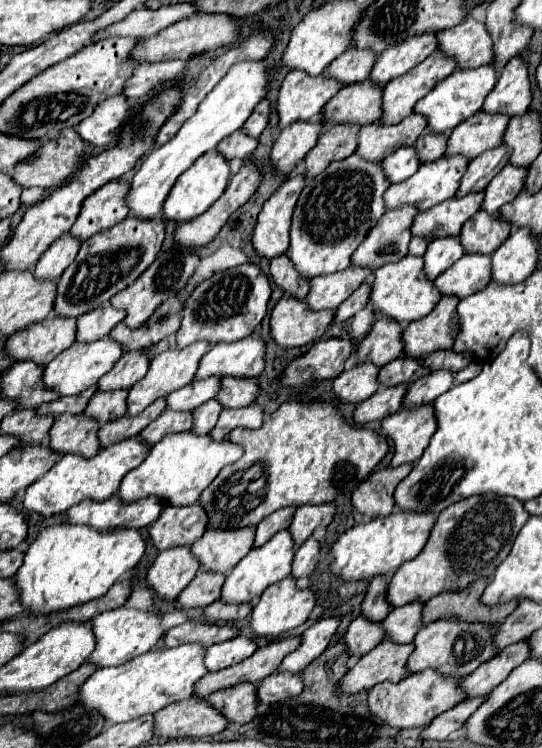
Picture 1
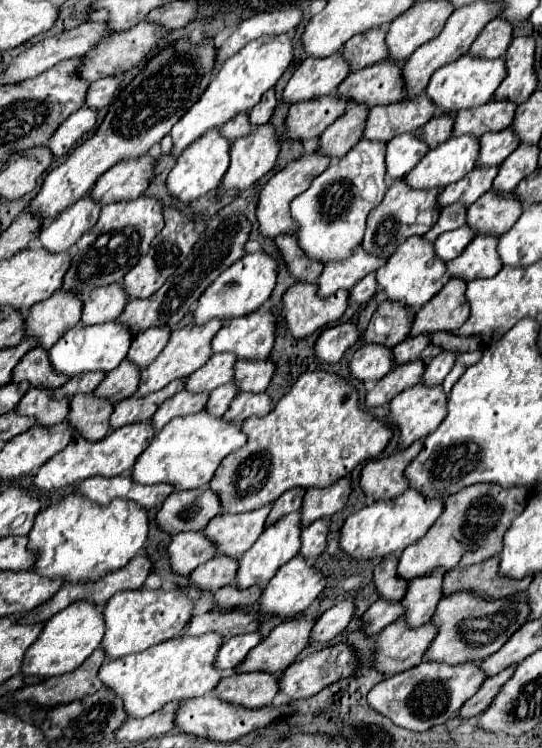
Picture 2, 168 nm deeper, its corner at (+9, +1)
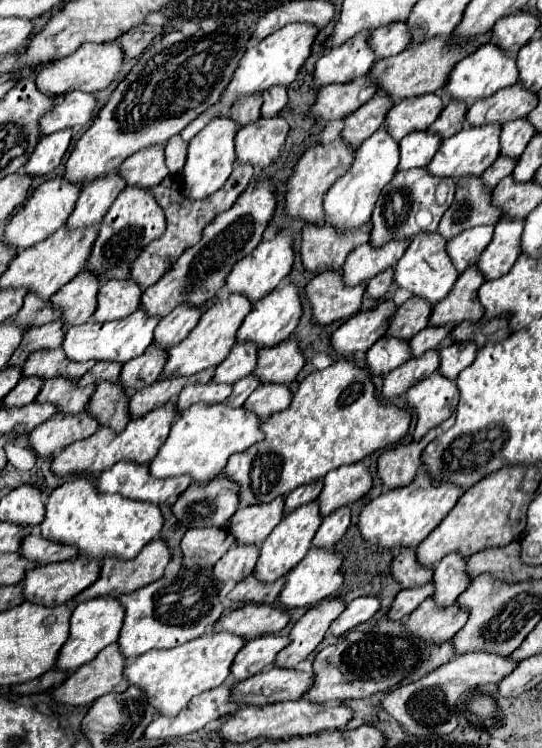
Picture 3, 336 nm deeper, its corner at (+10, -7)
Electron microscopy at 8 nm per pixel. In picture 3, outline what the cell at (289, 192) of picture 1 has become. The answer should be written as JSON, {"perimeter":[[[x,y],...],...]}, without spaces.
{"perimeter":[[[337,137],[335,141],[323,145],[317,143],[313,147],[309,147],[303,157],[299,159],[293,177],[287,183],[287,195],[285,195],[285,207],[287,207],[287,215],[289,217],[301,217],[307,223],[317,223],[317,225],[325,225],[325,211],[323,211],[323,195],[331,189],[331,185],[343,177],[353,163],[353,153],[355,147],[351,147],[345,139]]]}

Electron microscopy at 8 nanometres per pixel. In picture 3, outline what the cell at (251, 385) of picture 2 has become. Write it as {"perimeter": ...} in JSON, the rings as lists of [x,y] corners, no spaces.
{"perimeter":[[[285,339],[285,343],[277,343],[277,347],[263,347],[259,351],[259,363],[253,375],[261,375],[261,381],[277,381],[291,383],[297,373],[303,369],[305,357],[297,339]]]}

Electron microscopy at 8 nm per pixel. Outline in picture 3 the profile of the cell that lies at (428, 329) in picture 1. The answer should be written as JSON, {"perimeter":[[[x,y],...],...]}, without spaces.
{"perimeter":[[[469,265],[457,279],[455,287],[451,293],[433,307],[429,325],[457,325],[459,321],[473,321],[477,323],[483,317],[483,305],[477,299],[479,287],[485,283],[483,273],[475,267]]]}

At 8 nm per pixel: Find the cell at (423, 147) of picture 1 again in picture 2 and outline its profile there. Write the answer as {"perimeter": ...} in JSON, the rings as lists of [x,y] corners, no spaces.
{"perimeter":[[[452,115],[432,117],[432,119],[418,131],[418,137],[428,145],[428,149],[436,149],[440,143],[444,143],[446,139],[450,139],[450,135],[452,135],[452,125],[454,125],[454,117],[452,117]]]}

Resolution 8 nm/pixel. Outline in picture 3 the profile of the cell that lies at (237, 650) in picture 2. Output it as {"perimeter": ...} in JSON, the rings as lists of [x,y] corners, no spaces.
{"perimeter":[[[263,635],[263,637],[247,641],[247,645],[237,653],[233,661],[231,675],[237,681],[243,681],[251,675],[261,673],[263,669],[275,663],[277,653],[287,645],[289,645],[287,635]]]}

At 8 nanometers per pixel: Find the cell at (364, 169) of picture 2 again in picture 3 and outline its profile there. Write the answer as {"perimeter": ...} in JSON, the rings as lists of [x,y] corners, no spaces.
{"perimeter":[[[385,125],[379,127],[371,137],[367,137],[355,153],[355,161],[351,171],[341,177],[327,193],[325,193],[325,217],[329,225],[335,225],[339,231],[349,231],[353,227],[361,227],[371,219],[375,201],[379,191],[393,179],[399,163],[399,143],[387,133]]]}

